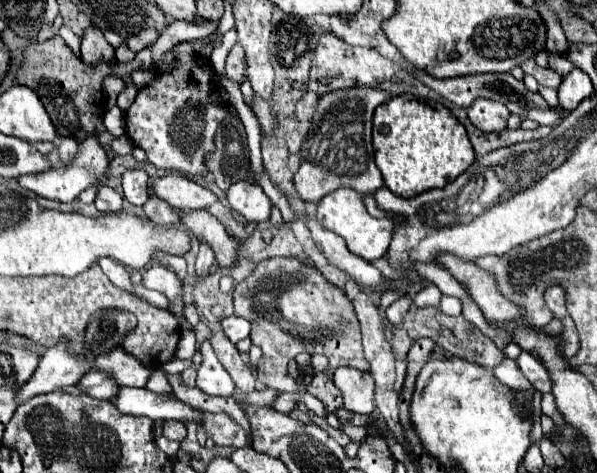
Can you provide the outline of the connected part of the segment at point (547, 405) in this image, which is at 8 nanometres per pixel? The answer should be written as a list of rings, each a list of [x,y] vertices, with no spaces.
[[[545,394],[543,402],[541,402],[541,410],[543,410],[543,414],[551,416],[556,425],[560,426],[564,423],[563,418],[561,418],[561,414],[559,414],[559,412],[557,412],[557,408],[555,408],[555,400],[553,400],[553,396],[551,396],[551,394]]]

